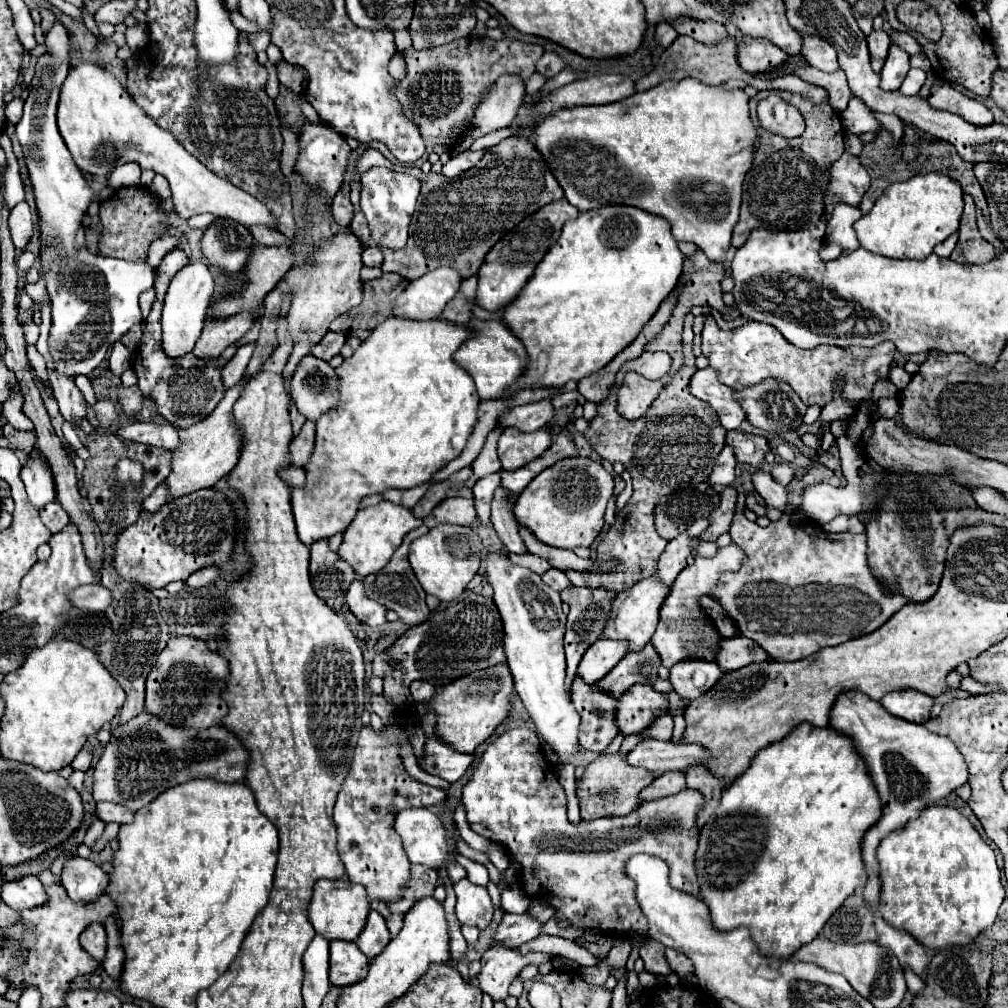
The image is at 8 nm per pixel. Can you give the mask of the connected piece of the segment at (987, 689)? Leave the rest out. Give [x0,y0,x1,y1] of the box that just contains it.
[960,677,1001,695]

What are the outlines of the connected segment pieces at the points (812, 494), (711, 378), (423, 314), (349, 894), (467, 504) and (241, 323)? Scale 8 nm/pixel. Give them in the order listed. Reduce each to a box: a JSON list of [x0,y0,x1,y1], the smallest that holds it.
[[803,435,865,525],[691,367,747,431],[393,267,461,319],[309,879,369,941],[423,497,477,529],[193,311,253,359]]

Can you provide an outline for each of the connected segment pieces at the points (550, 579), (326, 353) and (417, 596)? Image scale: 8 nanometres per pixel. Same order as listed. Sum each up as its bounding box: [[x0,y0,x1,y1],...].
[[541,569,571,591],[311,331,347,361],[365,527,431,627]]

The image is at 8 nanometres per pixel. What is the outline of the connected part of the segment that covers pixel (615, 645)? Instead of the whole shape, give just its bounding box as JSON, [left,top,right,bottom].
[579,639,629,681]

